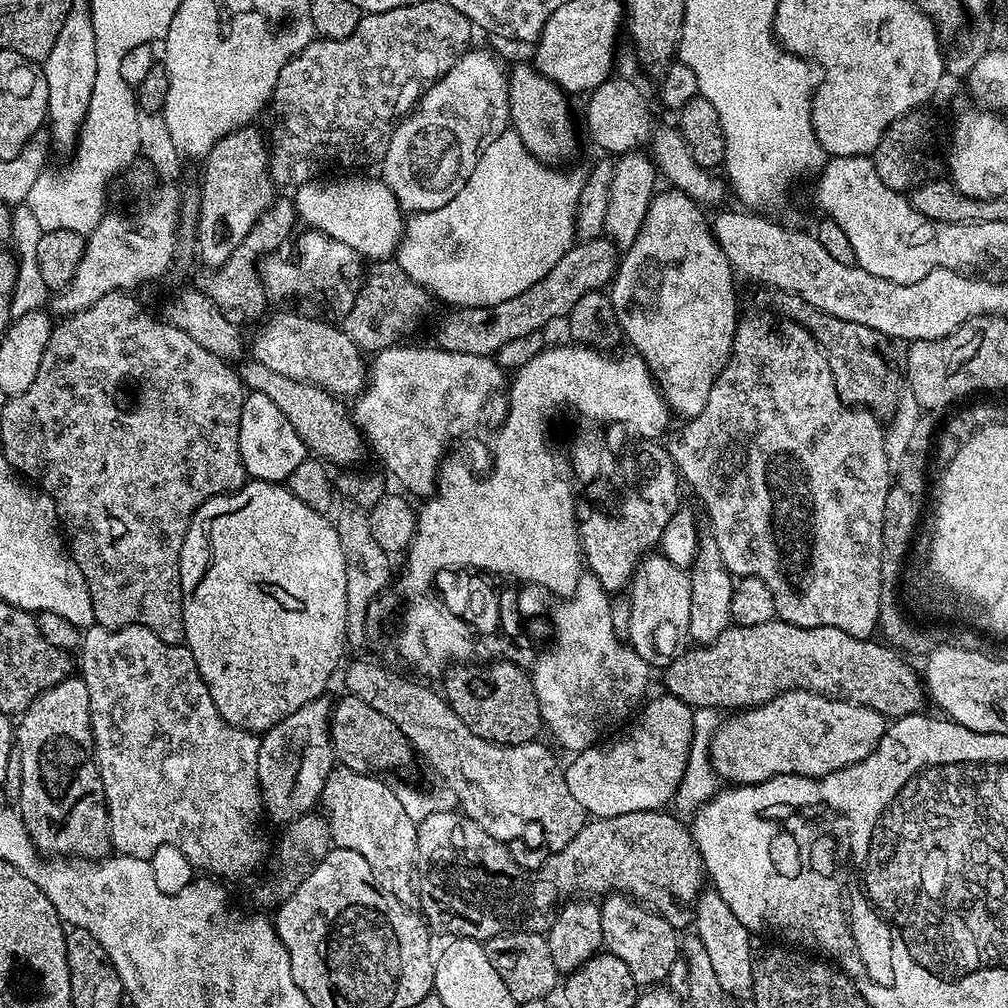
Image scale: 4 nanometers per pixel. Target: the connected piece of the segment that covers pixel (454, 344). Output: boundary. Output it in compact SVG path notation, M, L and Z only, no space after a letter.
M601 238L599 240L582 240L573 243L571 250L562 254L558 258L558 263L546 278L534 282L530 290L524 290L514 298L506 298L506 302L498 302L493 308L456 308L448 310L448 313L436 324L435 347L444 351L461 351L462 354L476 354L495 357L499 348L504 348L507 344L512 344L515 340L520 340L523 336L528 336L531 332L539 330L543 324L548 324L551 320L567 317L570 310L574 310L574 302L582 298L582 294L599 292L607 289L608 283L612 280L612 275L618 272L618 249L611 240Z

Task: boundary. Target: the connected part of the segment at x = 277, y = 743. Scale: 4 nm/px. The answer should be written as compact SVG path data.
M327 695L319 696L260 736L258 778L262 804L266 812L268 808L269 814L279 822L296 820L320 804L326 777L334 767L332 742L328 739L333 701L328 699Z

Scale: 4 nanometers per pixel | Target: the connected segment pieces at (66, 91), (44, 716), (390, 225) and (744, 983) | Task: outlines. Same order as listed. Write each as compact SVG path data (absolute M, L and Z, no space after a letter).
M73 2L66 22L54 42L50 54L42 62L48 91L47 131L50 144L64 154L71 153L80 137L80 127L90 106L90 94L94 94L94 73L98 71L98 54L94 54L94 22L87 2Z
M69 674L62 682L50 686L50 690L38 694L15 725L14 744L22 756L18 811L36 851L60 858L69 854L86 860L107 857L108 810L104 806L100 769L92 751L90 694L84 679Z
M348 174L345 180L317 178L307 180L294 192L297 217L309 229L316 229L330 239L344 242L361 257L375 262L391 257L400 246L406 227L406 216L383 179L371 180L368 174Z
M708 886L701 891L694 905L694 935L706 946L710 962L718 973L718 983L729 997L752 995L752 957L754 940L746 926L738 922L734 910L722 902L722 894Z

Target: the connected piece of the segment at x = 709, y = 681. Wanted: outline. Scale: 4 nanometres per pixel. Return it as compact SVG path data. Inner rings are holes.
M774 618L770 622L762 622L762 626L730 626L724 633L714 642L702 644L699 646L689 647L680 653L671 664L667 665L664 676L664 684L667 695L677 696L684 704L688 704L693 710L697 708L714 708L723 710L723 708L732 708L728 710L743 710L746 708L756 708L766 701L772 700L776 696L781 696L783 692L788 692L792 688L801 688L807 692L819 692L821 696L830 696L834 700L847 700L849 704L861 704L867 708L873 708L885 718L896 718L896 692L916 692L914 686L914 678L918 675L917 669L912 669L907 664L909 661L905 659L899 651L893 650L889 645L883 642L877 642L875 639L859 640L850 634L846 634L842 630L838 630L834 626L822 626L821 628L803 628L802 626L794 626L779 618Z

